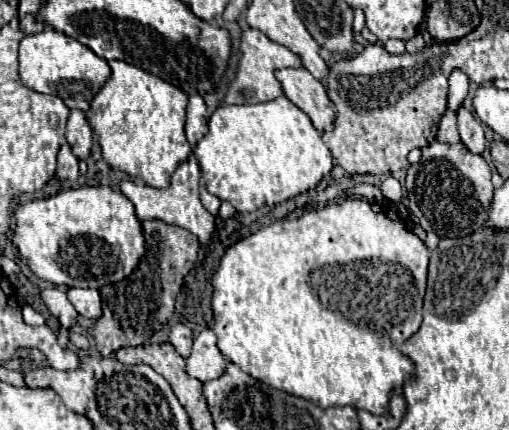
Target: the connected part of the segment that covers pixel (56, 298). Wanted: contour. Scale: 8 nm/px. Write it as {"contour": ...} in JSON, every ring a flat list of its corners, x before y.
{"contour":[[44,288,44,290,42,290,42,300,44,300,44,304,48,306,50,314,56,316,64,328,70,328,70,326,76,324,78,312,76,312,74,306,68,302,64,290,60,290,60,288]]}

